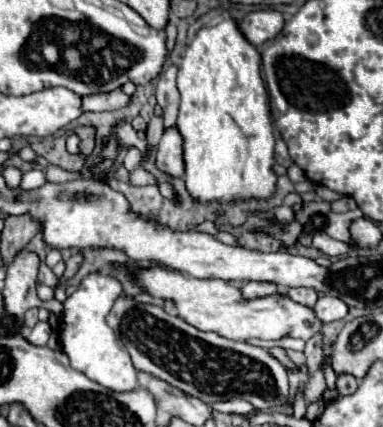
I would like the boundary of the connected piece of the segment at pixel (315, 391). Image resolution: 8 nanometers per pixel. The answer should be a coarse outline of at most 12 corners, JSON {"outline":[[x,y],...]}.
{"outline":[[323,369],[309,375],[307,401],[319,401],[327,383]]}

